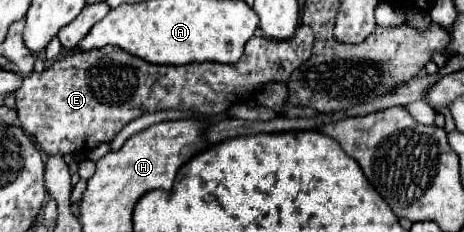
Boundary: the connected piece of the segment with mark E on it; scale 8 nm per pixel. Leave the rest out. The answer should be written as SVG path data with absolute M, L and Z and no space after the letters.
M300 24L292 38L272 40L262 36L252 36L246 44L242 58L236 64L220 62L192 62L184 66L160 66L144 62L124 50L100 48L90 52L72 52L52 62L44 72L32 72L24 78L22 86L16 90L16 108L22 128L36 138L38 146L44 152L62 152L74 154L80 150L94 150L98 144L110 142L128 122L140 118L144 112L158 110L180 110L180 112L198 112L204 116L222 114L234 106L240 98L252 96L266 82L286 82L288 76L298 68L298 64L308 60L312 54L312 28Z

